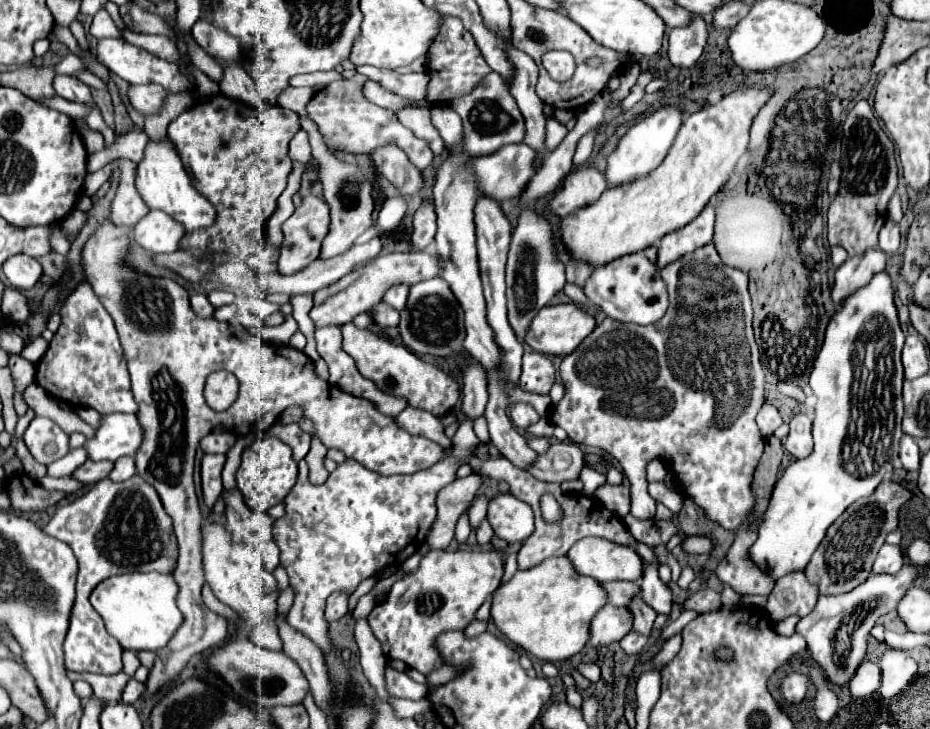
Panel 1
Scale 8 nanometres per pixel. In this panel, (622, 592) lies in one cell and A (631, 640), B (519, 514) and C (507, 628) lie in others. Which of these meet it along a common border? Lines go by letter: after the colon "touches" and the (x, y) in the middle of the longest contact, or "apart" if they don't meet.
A: apart
B: apart
C: touches (606, 592)

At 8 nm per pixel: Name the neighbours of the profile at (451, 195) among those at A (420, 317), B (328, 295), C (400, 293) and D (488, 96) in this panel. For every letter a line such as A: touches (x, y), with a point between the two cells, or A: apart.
A: touches (461, 307)
B: touches (439, 261)
C: apart
D: touches (461, 153)

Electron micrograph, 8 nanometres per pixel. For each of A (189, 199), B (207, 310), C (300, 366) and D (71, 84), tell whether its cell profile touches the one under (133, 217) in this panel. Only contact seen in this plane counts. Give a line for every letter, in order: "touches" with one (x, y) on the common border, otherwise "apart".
A: touches (137, 190)
B: apart
C: touches (118, 225)
D: apart

